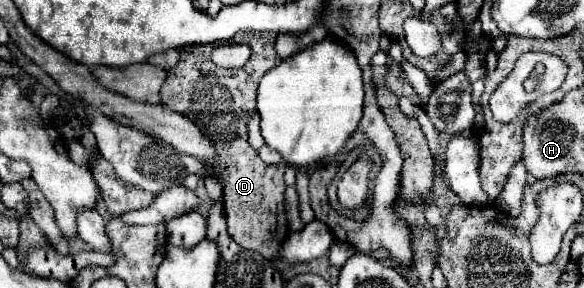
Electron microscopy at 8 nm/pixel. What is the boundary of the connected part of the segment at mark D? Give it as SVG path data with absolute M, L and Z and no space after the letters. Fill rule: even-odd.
M261 34L261 38L245 36L243 40L251 46L251 58L239 70L223 70L211 64L207 56L211 56L215 44L181 48L181 62L167 70L167 80L161 88L161 102L169 108L175 108L177 112L183 112L195 122L205 120L205 124L197 126L201 126L201 130L205 130L205 134L209 134L217 146L217 162L207 164L217 168L215 178L219 178L223 184L223 206L229 236L239 246L259 252L263 258L271 260L287 236L287 218L283 208L285 168L269 166L257 156L257 150L253 150L247 142L247 122L255 112L255 94L259 80L267 70L277 66L281 58L275 52L275 42L265 34Z

